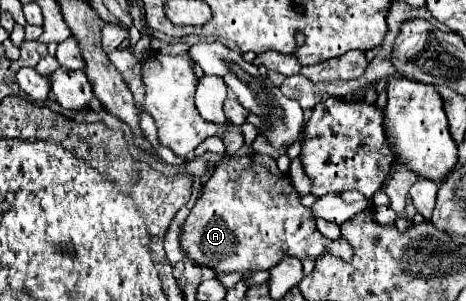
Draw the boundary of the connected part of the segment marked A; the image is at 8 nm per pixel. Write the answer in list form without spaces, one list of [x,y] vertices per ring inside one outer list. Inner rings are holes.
[[[260,153],[228,155],[214,165],[212,177],[190,211],[180,243],[190,259],[208,265],[216,273],[248,273],[272,269],[282,257],[318,259],[320,255],[336,255],[352,261],[348,241],[324,237],[314,221],[312,209],[300,203],[298,191],[290,183],[290,175],[276,167],[276,159]]]

